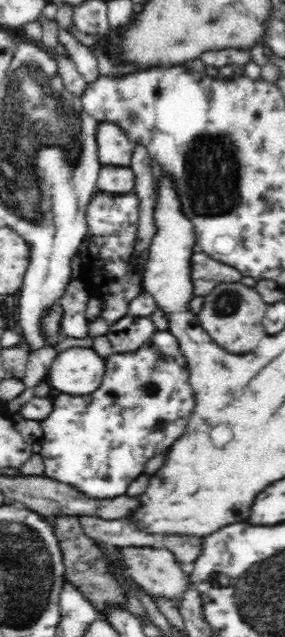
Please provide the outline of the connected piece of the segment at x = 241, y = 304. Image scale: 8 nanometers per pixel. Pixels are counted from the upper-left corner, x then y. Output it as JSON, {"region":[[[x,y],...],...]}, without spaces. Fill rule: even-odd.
{"region":[[[239,282],[221,283],[205,297],[203,308],[199,311],[197,318],[200,326],[208,332],[215,344],[225,348],[227,352],[243,354],[243,352],[249,352],[249,346],[257,344],[265,336],[265,330],[261,326],[265,318],[265,308],[267,304],[254,288]]]}

